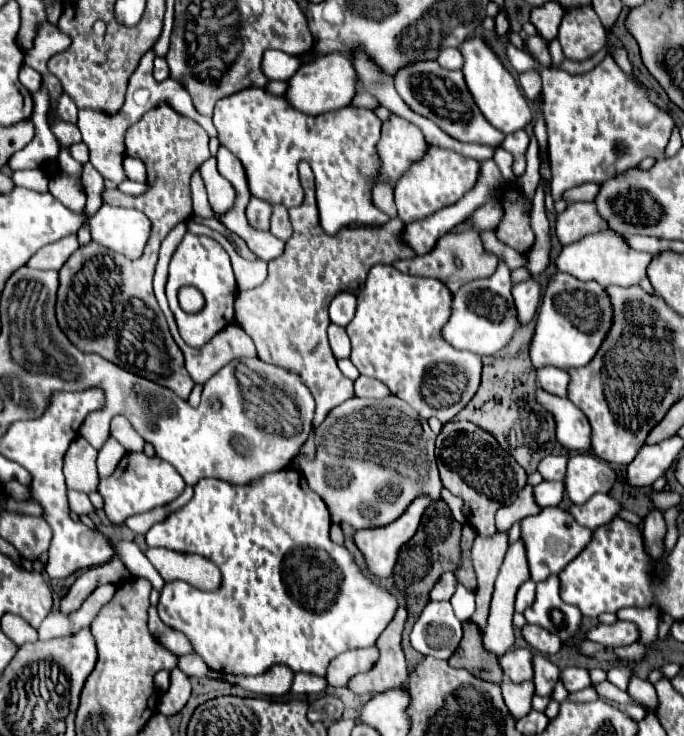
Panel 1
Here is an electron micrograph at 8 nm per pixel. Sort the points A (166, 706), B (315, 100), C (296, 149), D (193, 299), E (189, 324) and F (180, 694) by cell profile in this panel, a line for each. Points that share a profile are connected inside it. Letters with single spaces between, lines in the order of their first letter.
A F
B
C
D
E

